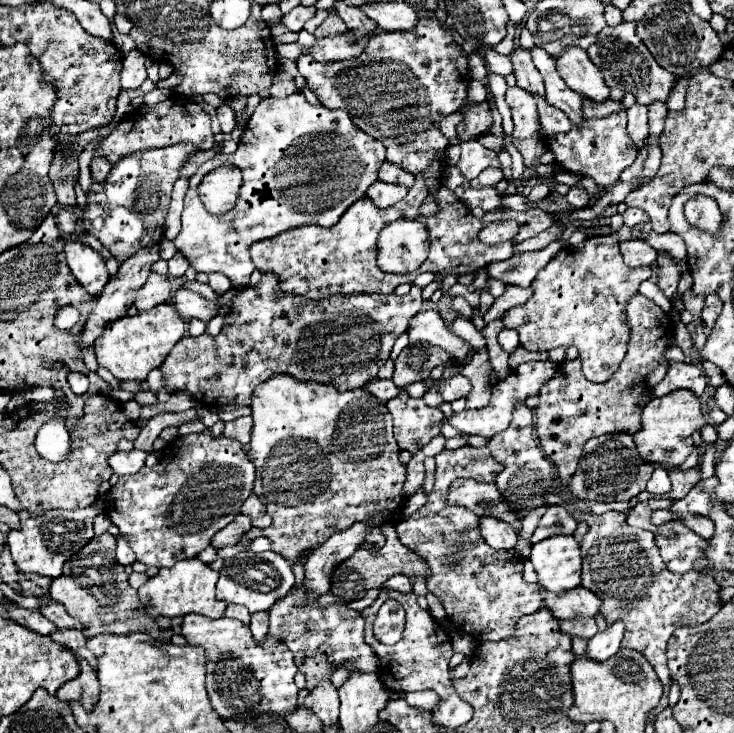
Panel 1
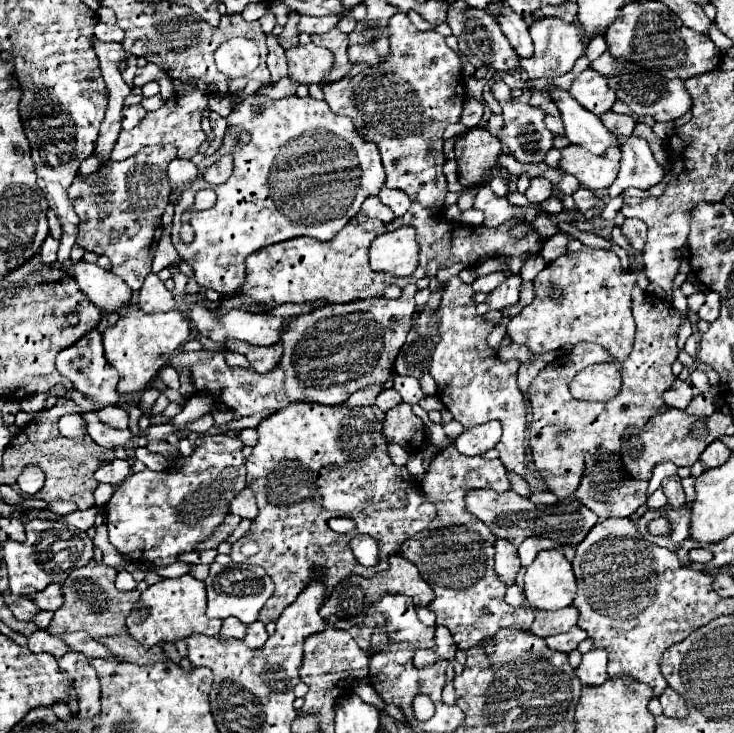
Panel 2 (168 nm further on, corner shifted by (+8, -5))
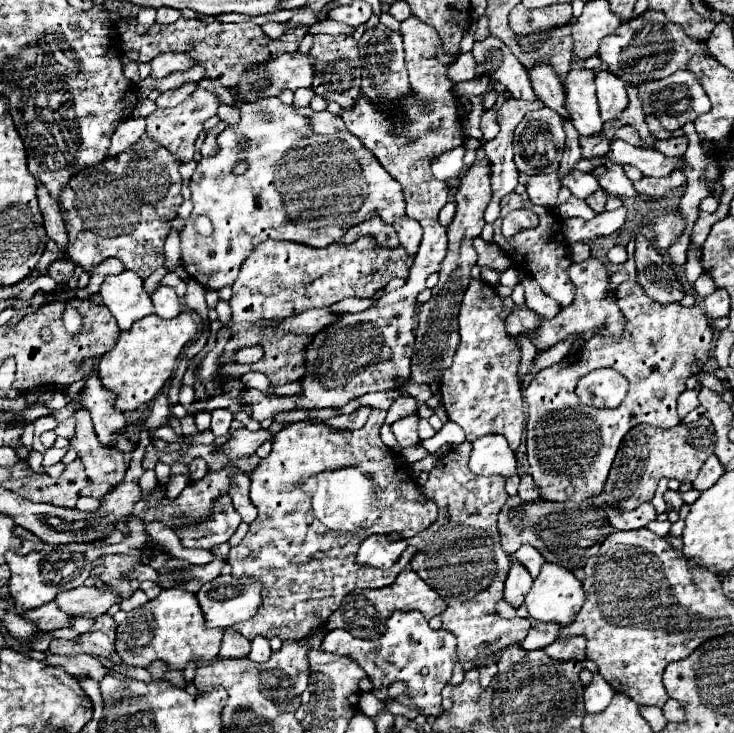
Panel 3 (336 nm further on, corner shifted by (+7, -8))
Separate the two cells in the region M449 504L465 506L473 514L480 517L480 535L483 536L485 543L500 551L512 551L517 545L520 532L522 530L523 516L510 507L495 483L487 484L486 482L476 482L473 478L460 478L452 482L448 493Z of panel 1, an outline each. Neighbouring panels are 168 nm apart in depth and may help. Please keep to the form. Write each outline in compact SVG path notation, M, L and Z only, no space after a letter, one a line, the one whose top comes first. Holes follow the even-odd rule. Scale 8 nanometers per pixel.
M460 478L452 482L447 498L449 504L465 506L479 517L496 518L496 520L510 524L516 531L517 537L520 536L523 516L510 507L510 503L503 498L495 483L487 484L486 482L476 482L473 478Z
M480 517L480 535L485 543L500 551L512 551L519 538L516 531L506 522L491 517Z

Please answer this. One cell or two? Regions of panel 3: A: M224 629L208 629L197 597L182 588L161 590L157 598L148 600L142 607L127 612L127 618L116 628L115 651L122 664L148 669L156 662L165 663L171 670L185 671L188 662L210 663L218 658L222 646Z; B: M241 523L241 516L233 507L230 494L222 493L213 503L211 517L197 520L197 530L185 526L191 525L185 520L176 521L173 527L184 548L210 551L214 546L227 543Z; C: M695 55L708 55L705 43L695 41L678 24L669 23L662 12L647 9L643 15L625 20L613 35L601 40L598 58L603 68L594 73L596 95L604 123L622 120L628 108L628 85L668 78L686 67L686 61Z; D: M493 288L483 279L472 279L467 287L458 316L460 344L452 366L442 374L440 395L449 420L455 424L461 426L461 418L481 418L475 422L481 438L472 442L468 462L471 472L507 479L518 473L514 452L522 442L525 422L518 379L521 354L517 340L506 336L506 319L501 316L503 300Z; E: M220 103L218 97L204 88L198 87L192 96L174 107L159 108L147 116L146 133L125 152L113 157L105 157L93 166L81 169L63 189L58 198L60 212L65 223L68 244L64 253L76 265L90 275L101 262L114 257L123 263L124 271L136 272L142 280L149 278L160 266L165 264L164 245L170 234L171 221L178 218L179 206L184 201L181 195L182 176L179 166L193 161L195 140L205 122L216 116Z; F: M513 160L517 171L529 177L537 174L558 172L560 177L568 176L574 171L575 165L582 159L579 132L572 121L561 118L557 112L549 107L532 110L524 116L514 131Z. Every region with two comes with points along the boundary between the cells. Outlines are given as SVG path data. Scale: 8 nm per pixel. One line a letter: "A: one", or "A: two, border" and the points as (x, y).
A: one
B: one
C: two, border (603, 68), (605, 67), (628, 84)
D: two, border (481, 436), (489, 433), (499, 433), (514, 451)
E: two, border (145, 133), (148, 137), (166, 147), (182, 162)
F: two, border (564, 120), (565, 146), (557, 168), (558, 171)

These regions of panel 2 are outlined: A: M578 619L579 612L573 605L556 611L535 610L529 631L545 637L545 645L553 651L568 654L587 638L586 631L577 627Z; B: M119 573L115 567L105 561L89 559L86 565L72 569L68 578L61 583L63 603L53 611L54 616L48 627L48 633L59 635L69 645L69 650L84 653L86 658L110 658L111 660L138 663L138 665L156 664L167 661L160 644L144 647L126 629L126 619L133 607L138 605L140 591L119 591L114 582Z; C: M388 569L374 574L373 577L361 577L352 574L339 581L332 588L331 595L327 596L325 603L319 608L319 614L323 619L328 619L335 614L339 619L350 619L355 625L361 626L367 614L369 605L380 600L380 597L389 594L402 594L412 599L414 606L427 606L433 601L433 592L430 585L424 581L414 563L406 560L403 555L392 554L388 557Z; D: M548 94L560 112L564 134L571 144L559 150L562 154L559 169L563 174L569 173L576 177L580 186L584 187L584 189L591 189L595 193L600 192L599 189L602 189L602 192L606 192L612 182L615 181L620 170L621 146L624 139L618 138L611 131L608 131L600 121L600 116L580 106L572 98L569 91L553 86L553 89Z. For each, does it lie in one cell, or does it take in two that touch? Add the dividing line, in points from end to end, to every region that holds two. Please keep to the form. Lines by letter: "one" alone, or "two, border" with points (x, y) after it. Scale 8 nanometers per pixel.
A: two, border (576, 626), (574, 625), (568, 630), (551, 634), (545, 638)
B: two, border (59, 635), (64, 631), (85, 630), (115, 658)
C: one
D: two, border (571, 144), (580, 144), (594, 154), (603, 153), (614, 142), (620, 146)

